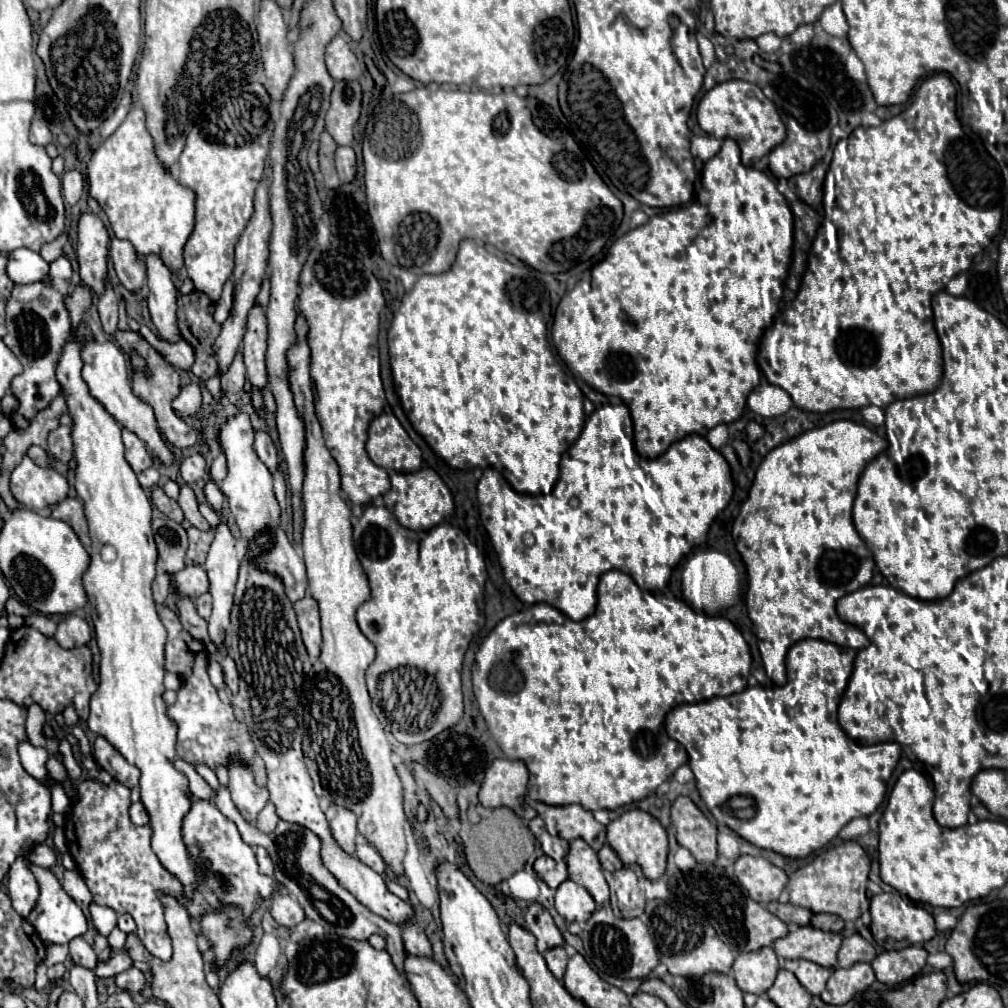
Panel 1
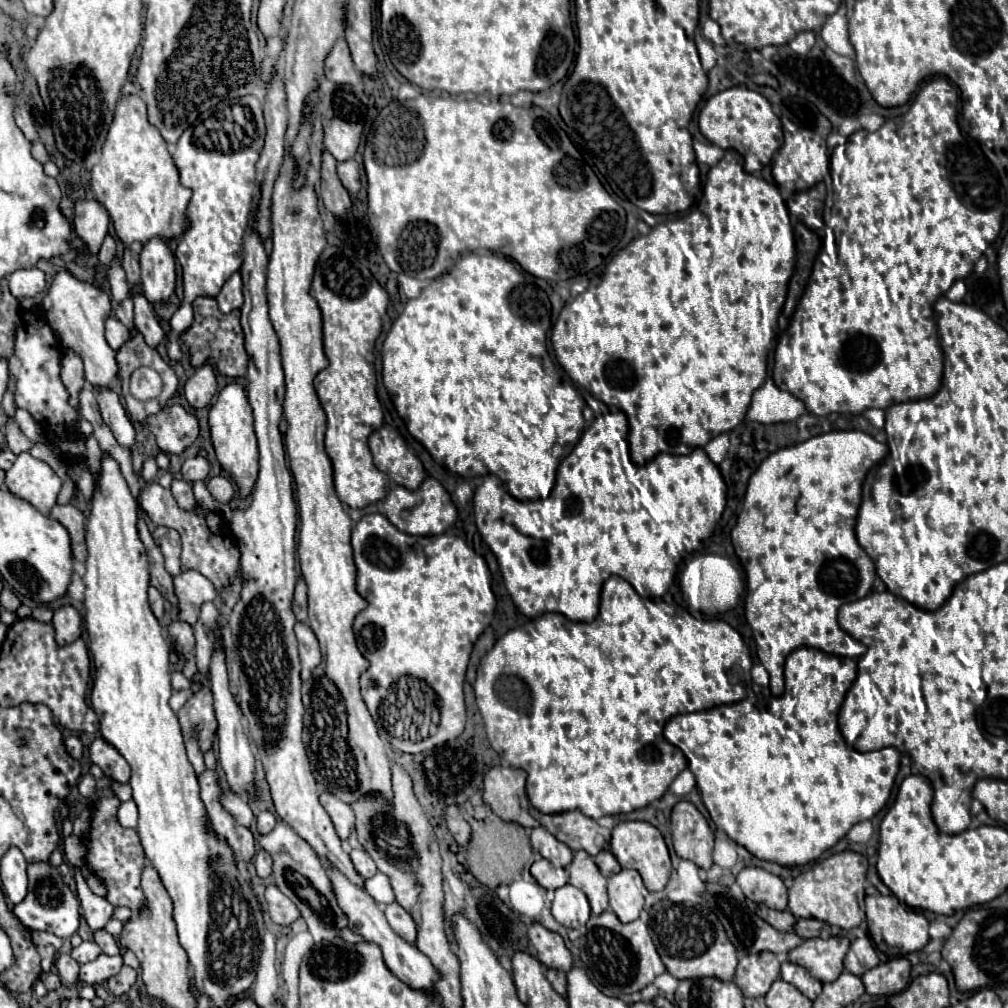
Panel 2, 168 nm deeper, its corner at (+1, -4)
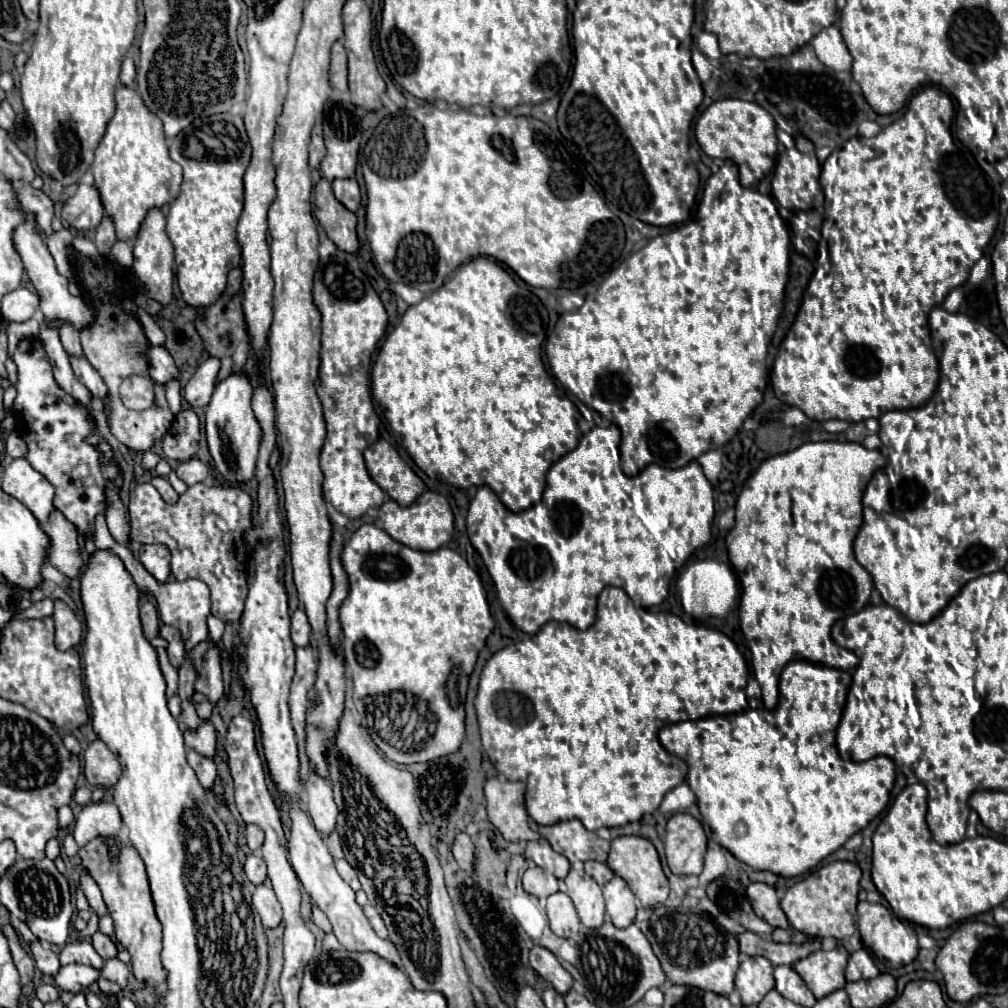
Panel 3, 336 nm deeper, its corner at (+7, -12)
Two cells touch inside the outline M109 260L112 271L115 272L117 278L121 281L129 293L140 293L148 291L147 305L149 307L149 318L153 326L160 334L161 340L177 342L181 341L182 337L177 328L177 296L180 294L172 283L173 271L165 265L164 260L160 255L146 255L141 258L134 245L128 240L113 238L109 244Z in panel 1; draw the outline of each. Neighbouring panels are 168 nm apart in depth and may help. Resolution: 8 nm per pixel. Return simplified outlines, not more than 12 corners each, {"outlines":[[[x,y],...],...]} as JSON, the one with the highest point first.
{"outlines":[[[128,240],[109,244],[112,271],[129,293],[146,287],[145,261]],[[146,255],[149,318],[161,340],[177,342],[173,271]]]}

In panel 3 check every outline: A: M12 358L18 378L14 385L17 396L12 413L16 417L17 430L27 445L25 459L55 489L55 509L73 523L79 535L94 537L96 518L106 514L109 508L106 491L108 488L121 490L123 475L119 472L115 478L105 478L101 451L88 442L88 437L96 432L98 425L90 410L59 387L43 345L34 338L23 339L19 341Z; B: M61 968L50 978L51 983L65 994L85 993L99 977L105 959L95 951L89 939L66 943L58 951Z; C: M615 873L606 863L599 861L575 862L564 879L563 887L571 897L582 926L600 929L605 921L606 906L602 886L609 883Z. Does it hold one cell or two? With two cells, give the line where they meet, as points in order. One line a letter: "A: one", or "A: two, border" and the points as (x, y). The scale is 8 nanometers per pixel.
A: one
B: two, border (61, 966), (76, 962), (99, 970)
C: two, border (583, 863), (583, 869), (601, 886)

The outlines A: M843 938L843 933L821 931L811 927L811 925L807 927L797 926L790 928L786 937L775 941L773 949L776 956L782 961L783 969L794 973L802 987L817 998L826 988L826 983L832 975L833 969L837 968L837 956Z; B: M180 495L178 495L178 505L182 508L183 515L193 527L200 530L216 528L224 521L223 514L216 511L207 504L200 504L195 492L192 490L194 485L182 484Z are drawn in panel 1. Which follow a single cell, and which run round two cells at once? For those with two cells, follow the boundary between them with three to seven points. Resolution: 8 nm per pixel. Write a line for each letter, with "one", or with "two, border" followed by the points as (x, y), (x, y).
A: two, border (782, 961), (785, 959), (805, 958), (832, 969)
B: two, border (199, 503), (198, 510), (210, 528)

